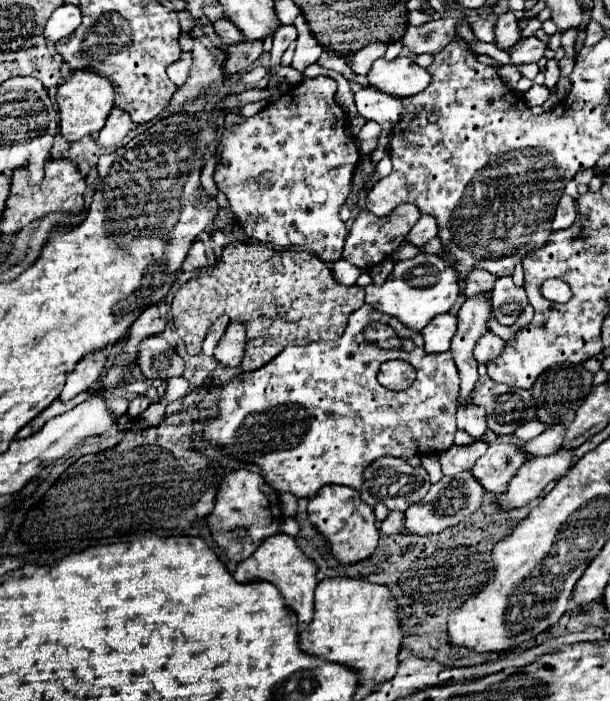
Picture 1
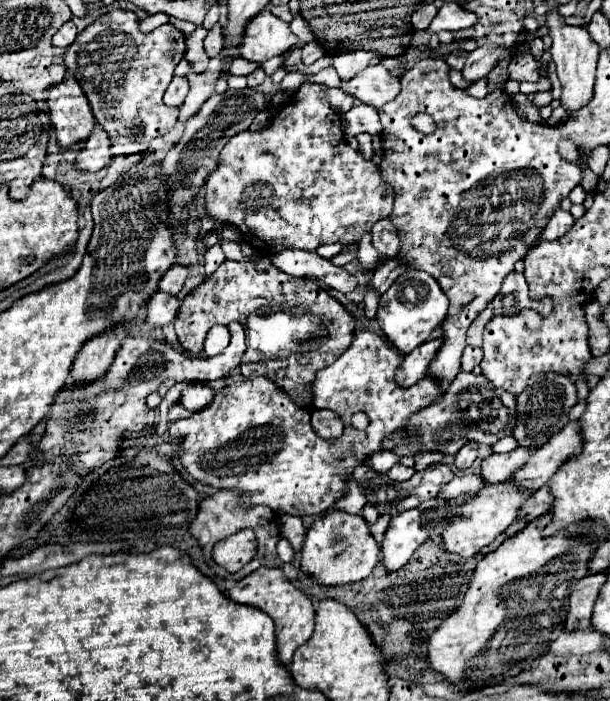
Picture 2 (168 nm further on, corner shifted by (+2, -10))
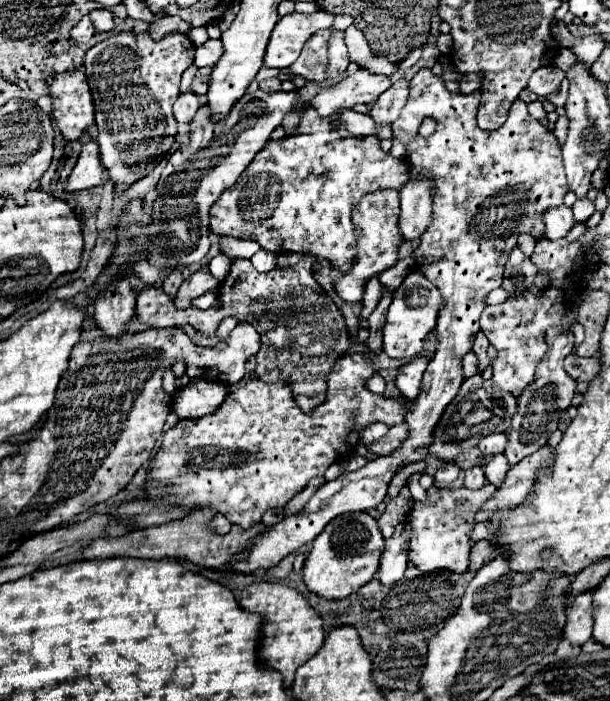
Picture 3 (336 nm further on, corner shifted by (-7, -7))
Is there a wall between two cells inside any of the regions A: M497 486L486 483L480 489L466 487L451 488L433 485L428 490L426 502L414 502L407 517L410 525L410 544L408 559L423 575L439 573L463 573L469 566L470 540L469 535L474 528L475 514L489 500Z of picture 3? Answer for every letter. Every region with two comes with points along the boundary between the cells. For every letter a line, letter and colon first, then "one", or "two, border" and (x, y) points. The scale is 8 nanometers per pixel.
A: one

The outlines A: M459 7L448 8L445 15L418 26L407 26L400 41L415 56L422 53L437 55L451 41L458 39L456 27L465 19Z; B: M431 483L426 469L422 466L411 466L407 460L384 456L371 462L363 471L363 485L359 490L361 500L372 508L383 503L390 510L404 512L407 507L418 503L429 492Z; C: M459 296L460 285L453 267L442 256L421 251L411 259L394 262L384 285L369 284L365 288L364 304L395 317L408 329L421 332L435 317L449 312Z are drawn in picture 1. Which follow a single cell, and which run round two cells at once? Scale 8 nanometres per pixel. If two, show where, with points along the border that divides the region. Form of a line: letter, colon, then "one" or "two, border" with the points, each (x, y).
A: one
B: one
C: one

